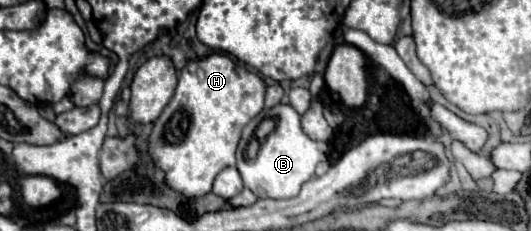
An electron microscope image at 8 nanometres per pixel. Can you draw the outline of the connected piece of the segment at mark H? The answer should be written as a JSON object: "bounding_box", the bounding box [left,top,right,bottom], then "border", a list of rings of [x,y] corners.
{"bounding_box":[149,53,267,197],"border":[[[211,53],[203,59],[191,59],[181,75],[179,75],[179,85],[175,89],[175,95],[171,97],[169,105],[163,109],[159,119],[155,121],[153,133],[149,137],[149,155],[155,161],[159,169],[165,171],[167,185],[185,197],[201,197],[211,191],[211,183],[215,175],[229,165],[235,165],[235,149],[241,139],[241,129],[261,113],[263,103],[265,103],[265,91],[267,85],[265,81],[247,71],[241,63],[233,61],[227,55],[221,53]]]}

